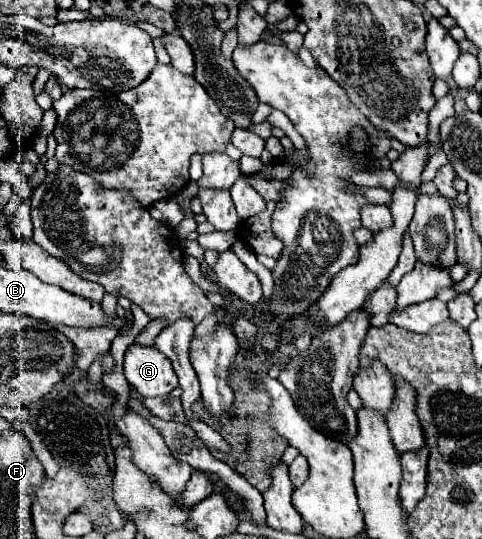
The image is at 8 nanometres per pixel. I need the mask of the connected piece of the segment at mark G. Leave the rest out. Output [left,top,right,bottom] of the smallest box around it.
[124,347,178,397]

